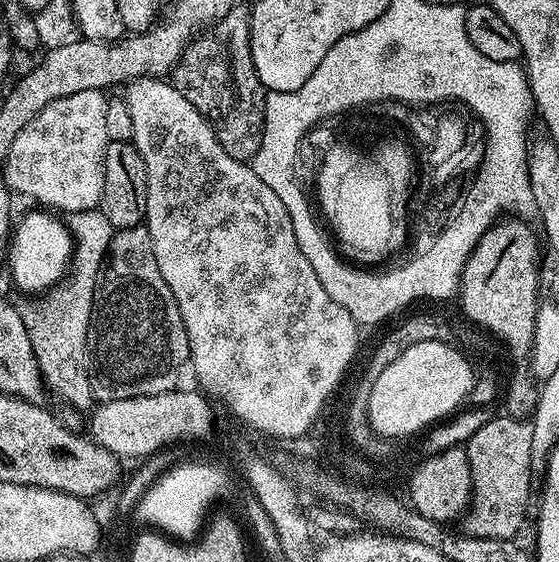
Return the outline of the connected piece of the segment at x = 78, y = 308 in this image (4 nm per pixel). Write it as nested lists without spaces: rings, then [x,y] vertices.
[[[100,208],[68,214],[67,224],[75,246],[75,268],[71,273],[73,286],[66,293],[54,292],[53,301],[33,305],[29,310],[26,308],[23,316],[41,368],[41,376],[52,390],[58,389],[71,404],[77,405],[84,397],[90,396],[87,350],[93,288],[97,285],[97,272],[115,230]]]

